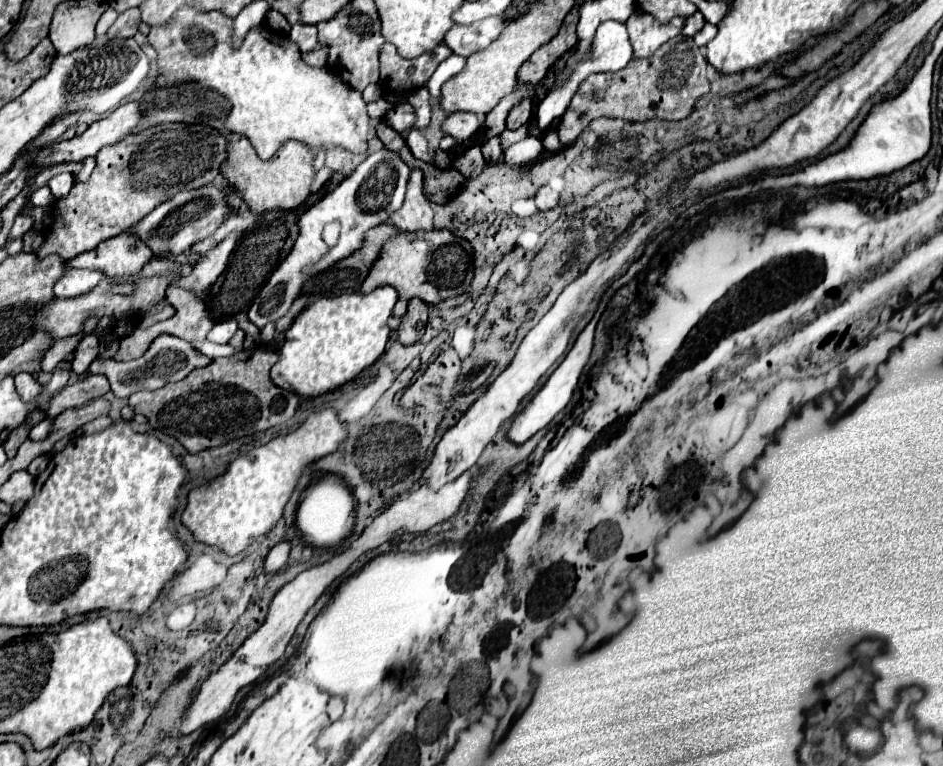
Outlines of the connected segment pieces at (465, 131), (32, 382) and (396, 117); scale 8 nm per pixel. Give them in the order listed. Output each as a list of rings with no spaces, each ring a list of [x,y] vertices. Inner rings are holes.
[[[451,113],[447,115],[447,119],[441,123],[441,129],[445,135],[457,139],[457,141],[465,141],[469,139],[481,125],[481,119],[473,113]]]
[[[19,373],[15,377],[15,385],[17,385],[17,393],[25,403],[31,403],[39,397],[41,393],[41,385],[37,379],[33,379],[29,373]]]
[[[399,103],[393,105],[391,109],[387,109],[387,113],[383,115],[383,121],[397,133],[405,133],[407,129],[411,129],[411,121],[415,121],[415,111],[411,109],[409,103]]]

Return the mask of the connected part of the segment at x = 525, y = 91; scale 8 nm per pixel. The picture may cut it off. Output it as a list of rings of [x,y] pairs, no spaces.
[[[519,85],[511,95],[503,97],[503,101],[491,113],[487,113],[487,117],[485,117],[485,137],[483,137],[483,141],[489,141],[491,137],[501,135],[505,131],[505,117],[511,111],[511,107],[517,105],[523,95],[533,95],[533,93],[535,93],[535,87]]]

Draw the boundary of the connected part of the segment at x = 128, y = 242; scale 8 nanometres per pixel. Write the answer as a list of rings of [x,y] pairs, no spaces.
[[[123,231],[99,243],[99,247],[93,249],[91,253],[83,253],[71,259],[67,265],[93,267],[93,269],[97,267],[97,269],[103,269],[103,275],[111,279],[127,279],[137,275],[151,257],[153,257],[153,251],[143,239],[133,237],[131,231]]]

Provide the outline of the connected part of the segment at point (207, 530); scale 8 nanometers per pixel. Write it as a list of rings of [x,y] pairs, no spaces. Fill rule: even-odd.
[[[333,409],[309,415],[299,429],[237,455],[221,475],[191,489],[187,495],[187,507],[181,513],[181,523],[197,541],[217,547],[225,555],[241,553],[255,539],[269,533],[281,519],[299,473],[319,457],[333,453],[345,437],[347,429]]]

